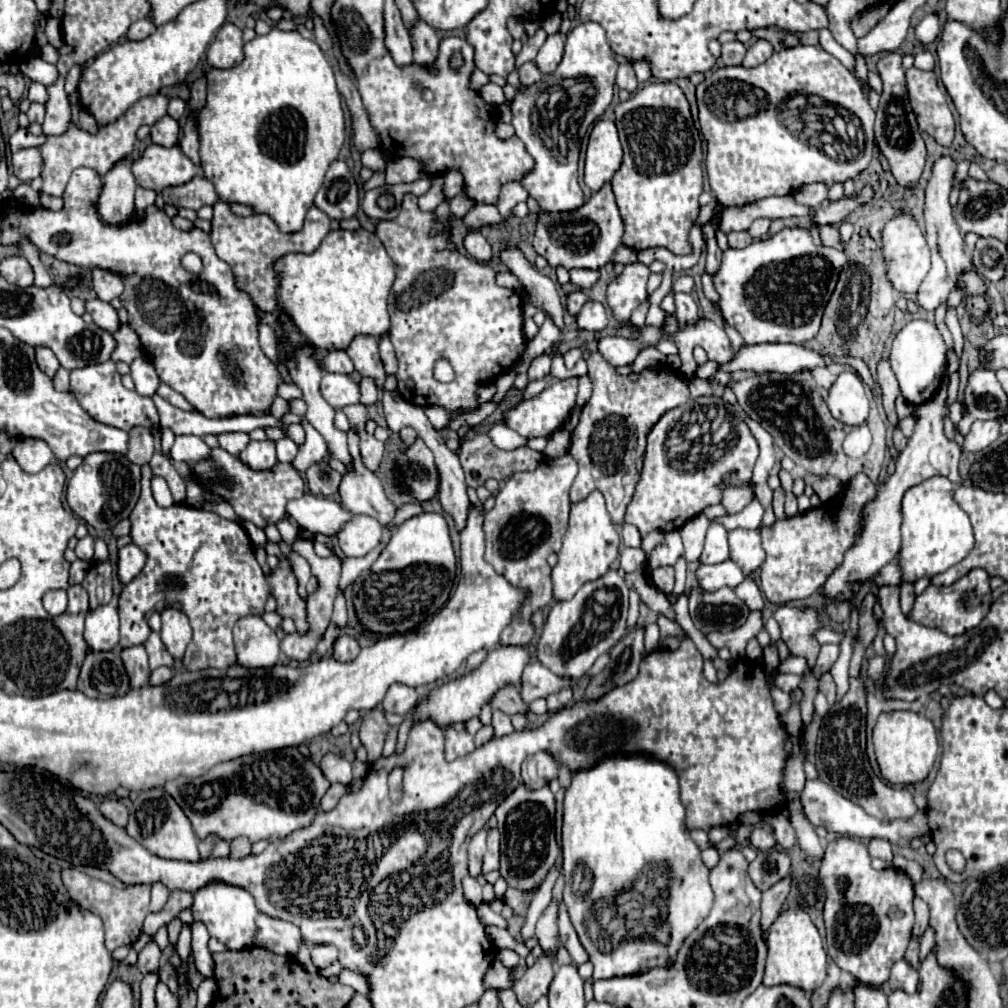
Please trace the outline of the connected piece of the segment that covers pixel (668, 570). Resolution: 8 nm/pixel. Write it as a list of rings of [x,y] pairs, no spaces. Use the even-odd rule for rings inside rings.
[[[664,566],[664,568],[656,568],[650,572],[650,578],[654,582],[654,586],[664,592],[670,594],[674,588],[674,568],[672,566]]]

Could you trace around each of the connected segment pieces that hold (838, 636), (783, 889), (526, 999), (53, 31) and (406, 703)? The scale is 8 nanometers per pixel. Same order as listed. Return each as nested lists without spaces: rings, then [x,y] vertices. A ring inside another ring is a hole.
[[[822,628],[822,630],[818,630],[816,632],[816,640],[820,642],[820,644],[826,644],[826,642],[842,642],[842,638],[846,636],[846,632],[836,632],[834,630],[830,630],[830,628]]]
[[[786,876],[784,880],[778,880],[772,888],[768,888],[768,892],[762,894],[762,930],[764,930],[764,936],[768,934],[768,926],[780,914],[780,908],[790,892],[790,884],[792,884],[792,876]]]
[[[540,954],[534,966],[530,966],[524,972],[524,976],[514,982],[514,992],[522,1006],[532,1006],[540,996],[548,992],[548,986],[554,976],[554,964],[556,964],[554,956]]]
[[[48,18],[48,22],[46,22],[46,28],[44,28],[44,34],[46,34],[48,41],[57,43],[59,47],[64,44],[62,34],[60,34],[60,22],[58,22],[56,18]]]
[[[394,684],[386,698],[384,698],[384,712],[392,712],[392,714],[400,714],[406,716],[418,702],[418,692],[414,688],[402,686],[402,684]]]

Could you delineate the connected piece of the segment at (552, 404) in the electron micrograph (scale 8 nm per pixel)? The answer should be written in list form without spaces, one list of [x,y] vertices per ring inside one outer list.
[[[578,378],[558,380],[556,384],[544,388],[538,396],[530,398],[530,400],[522,400],[512,410],[508,410],[506,426],[516,430],[524,438],[534,438],[534,436],[548,438],[554,430],[562,428],[562,424],[570,416],[570,410],[576,406],[576,394],[578,394]]]

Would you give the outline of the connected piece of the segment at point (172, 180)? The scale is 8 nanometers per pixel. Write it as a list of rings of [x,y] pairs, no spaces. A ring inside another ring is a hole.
[[[150,144],[142,158],[132,164],[132,174],[138,186],[162,192],[168,186],[180,186],[192,180],[200,170],[184,156],[178,146],[164,148]]]

